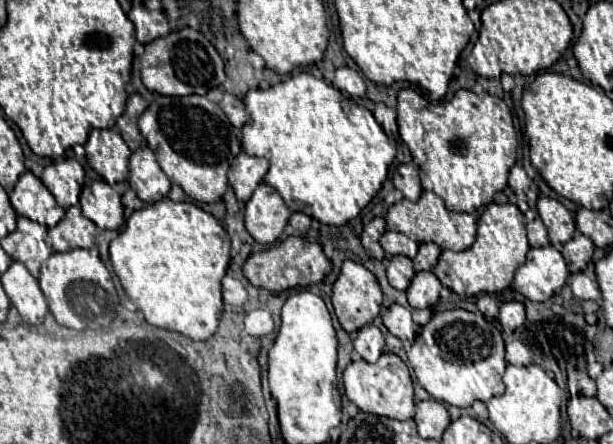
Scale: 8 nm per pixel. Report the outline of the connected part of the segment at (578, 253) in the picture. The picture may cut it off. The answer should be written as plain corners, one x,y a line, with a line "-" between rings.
576,231
574,237
564,243
564,249
562,249
562,255
566,259
570,273
584,271
588,261
592,259
592,251
594,251
594,243
586,235

